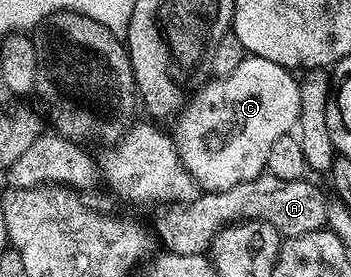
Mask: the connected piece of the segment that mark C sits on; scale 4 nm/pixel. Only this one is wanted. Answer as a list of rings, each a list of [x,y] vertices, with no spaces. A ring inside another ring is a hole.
[[[247,55],[233,73],[223,78],[212,78],[206,85],[190,96],[178,118],[179,135],[177,146],[179,156],[203,191],[224,191],[233,189],[233,185],[241,185],[245,181],[253,181],[267,169],[269,149],[286,140],[286,135],[296,130],[301,109],[299,96],[300,80],[294,79],[288,68],[277,65],[273,61],[265,61],[265,57]]]

